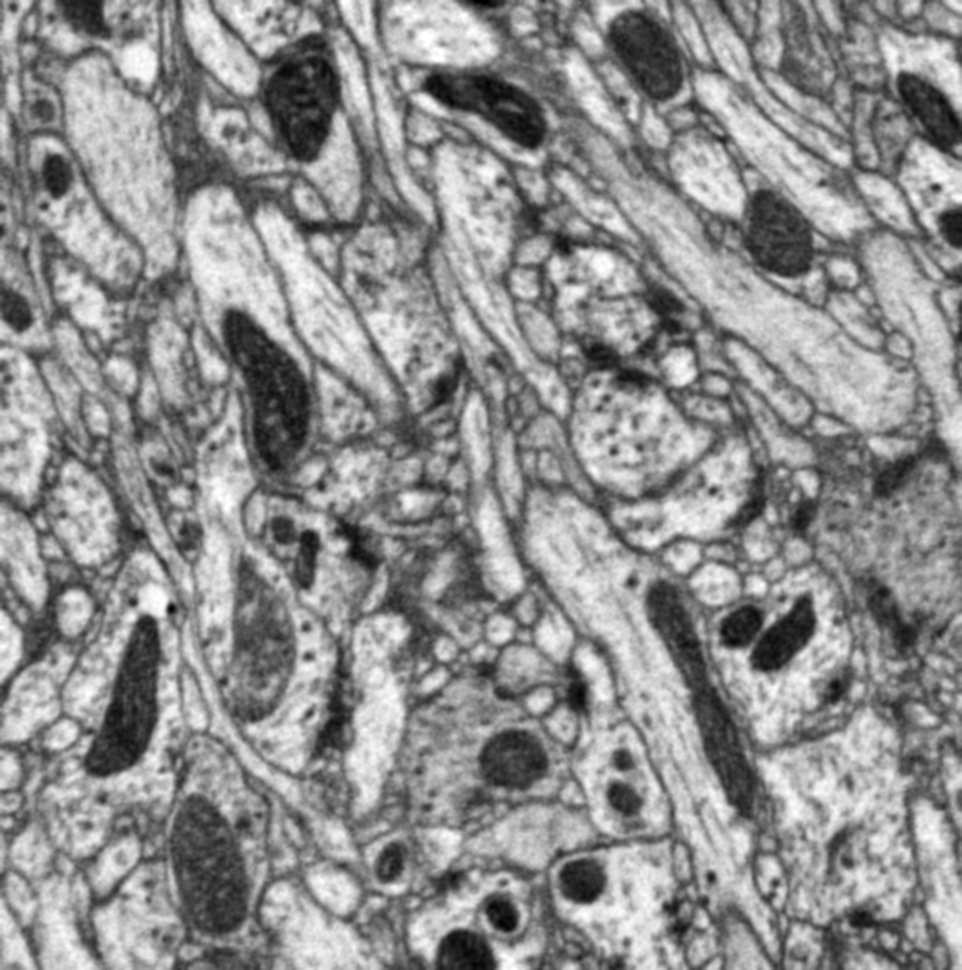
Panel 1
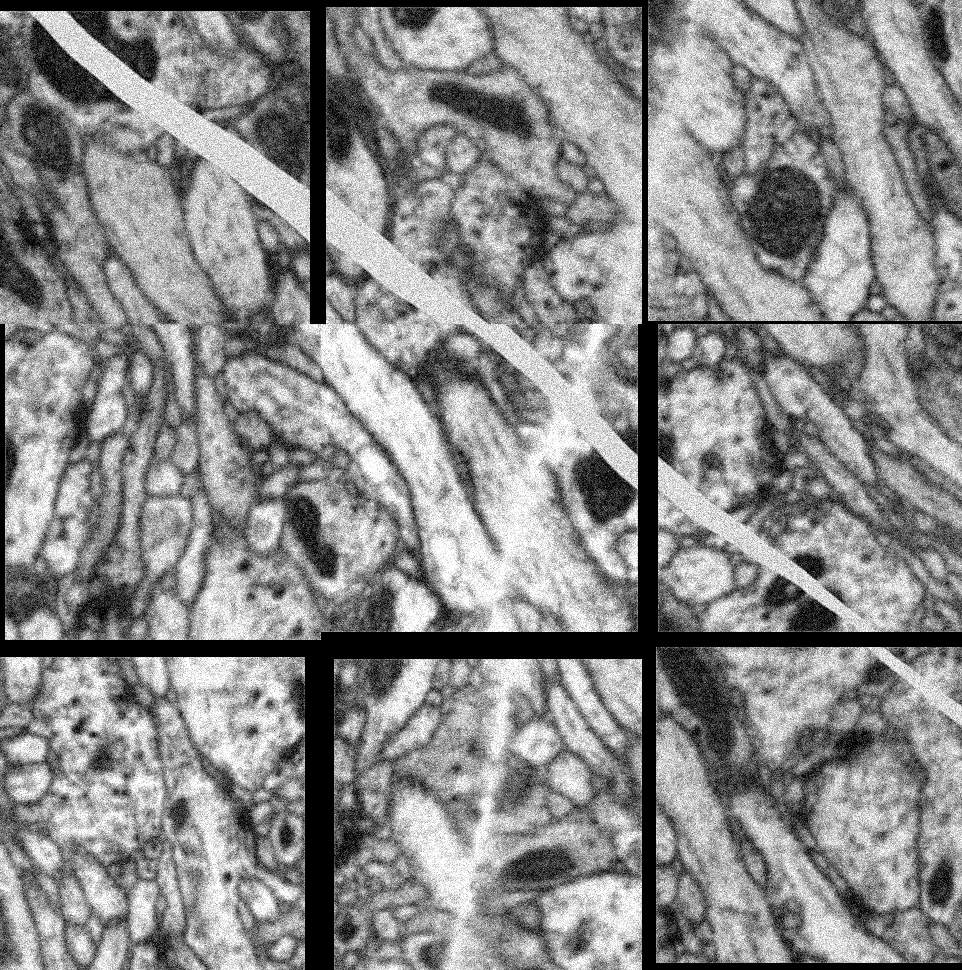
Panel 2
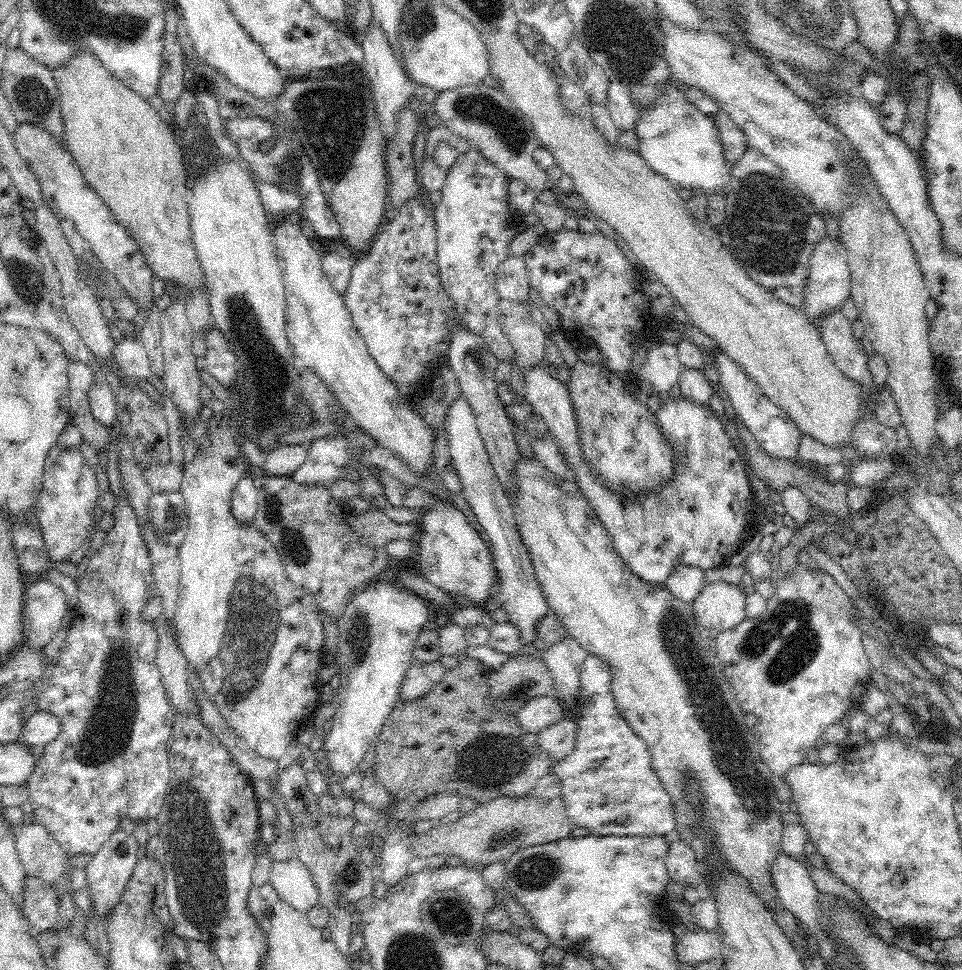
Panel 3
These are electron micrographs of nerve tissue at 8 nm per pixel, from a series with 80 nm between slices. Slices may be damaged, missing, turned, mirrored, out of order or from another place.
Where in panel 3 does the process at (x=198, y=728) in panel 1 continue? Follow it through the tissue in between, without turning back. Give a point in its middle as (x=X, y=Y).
(x=171, y=659)

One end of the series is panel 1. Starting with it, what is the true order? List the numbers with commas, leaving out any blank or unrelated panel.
1, 3, 2

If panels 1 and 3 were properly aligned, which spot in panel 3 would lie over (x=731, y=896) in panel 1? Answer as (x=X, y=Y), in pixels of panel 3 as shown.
(x=745, y=900)

